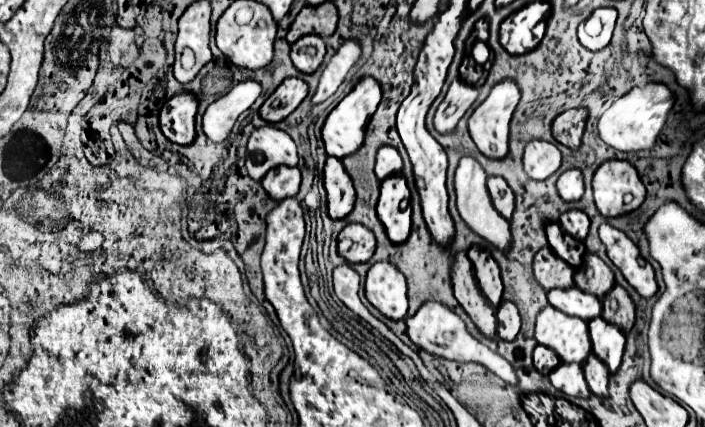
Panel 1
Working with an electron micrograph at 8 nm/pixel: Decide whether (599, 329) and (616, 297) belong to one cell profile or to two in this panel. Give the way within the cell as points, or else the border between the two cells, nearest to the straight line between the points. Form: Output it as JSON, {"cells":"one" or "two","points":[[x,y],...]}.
{"cells":"two","points":[[601,316],[606,321],[608,321],[609,324],[614,324],[616,325],[616,327],[622,329],[622,331],[624,331],[625,334]]}

